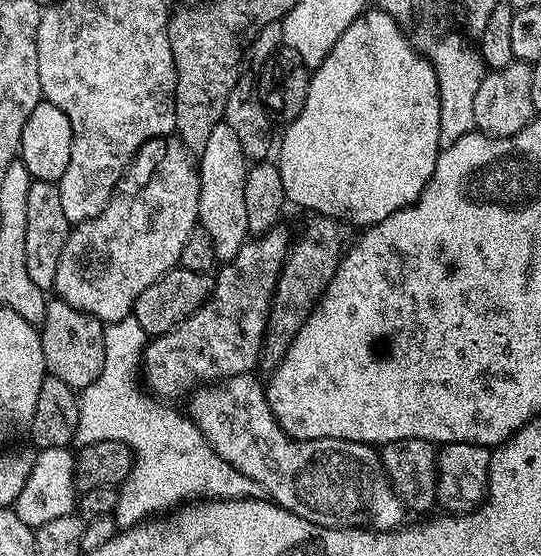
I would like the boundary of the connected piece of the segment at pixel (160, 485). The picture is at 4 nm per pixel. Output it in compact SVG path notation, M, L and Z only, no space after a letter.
M131 315L119 321L109 322L104 328L104 367L100 370L100 379L87 389L78 393L78 410L80 419L76 423L74 445L81 447L92 443L124 443L134 454L134 466L130 468L129 478L117 486L118 498L112 514L115 526L125 531L136 527L141 521L151 520L172 505L187 502L189 499L217 499L235 501L236 499L261 498L260 483L248 479L244 471L236 471L232 463L220 459L214 448L204 439L204 435L194 426L189 416L169 409L169 404L151 395L140 384L140 366L142 352L148 344L148 335L140 323Z

